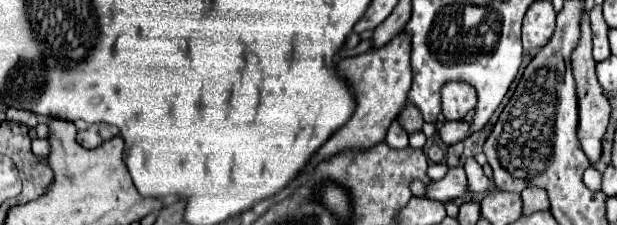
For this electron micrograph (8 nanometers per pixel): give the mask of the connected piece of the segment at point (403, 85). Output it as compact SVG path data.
M402 31L392 41L388 41L384 47L370 49L356 57L346 57L336 65L338 73L342 77L346 77L354 87L356 111L354 111L352 119L344 127L340 127L322 145L322 149L318 149L318 153L312 159L314 165L322 159L328 159L330 155L336 155L342 149L352 149L352 147L364 149L364 147L372 147L372 145L384 141L390 123L398 117L398 113L402 111L402 107L408 101L408 91L412 87L410 55L412 55L412 41L410 41L410 35Z

